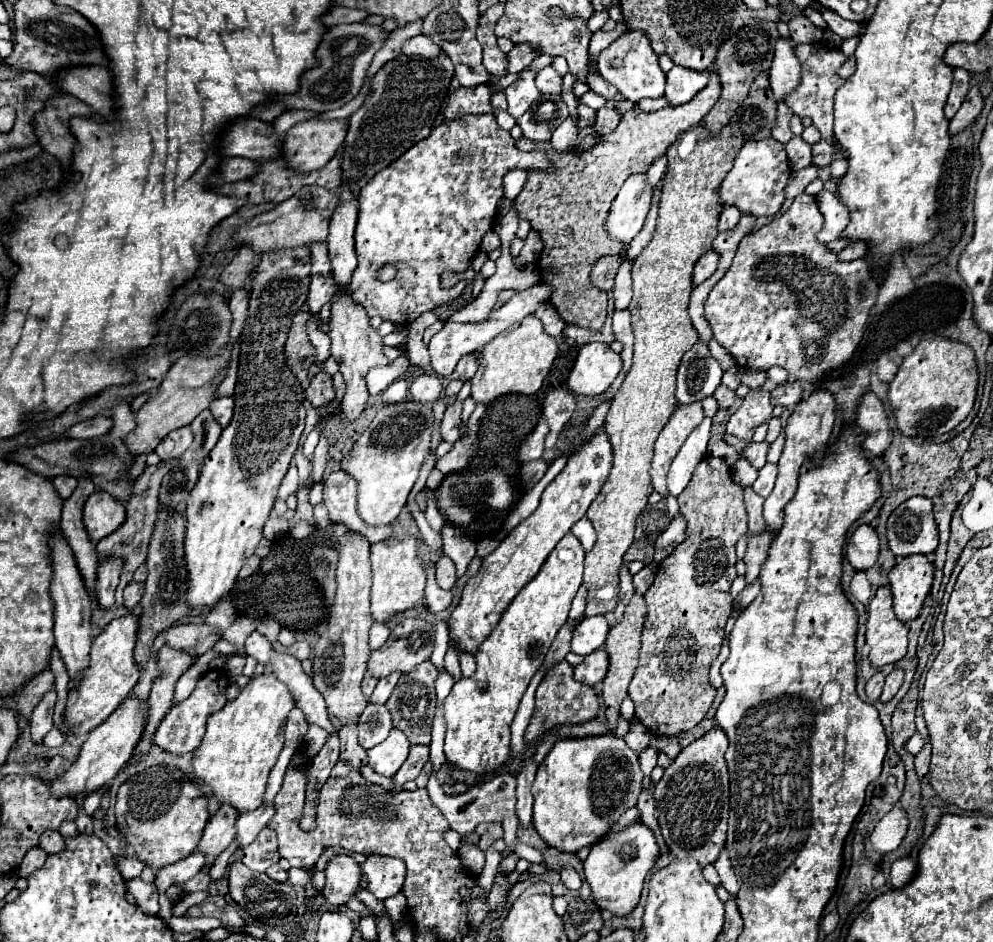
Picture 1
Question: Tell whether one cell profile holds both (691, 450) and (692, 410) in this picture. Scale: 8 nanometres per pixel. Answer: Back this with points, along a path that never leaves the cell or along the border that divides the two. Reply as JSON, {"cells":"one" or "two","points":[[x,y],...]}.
{"cells":"two","points":[[667,485],[666,475],[674,457],[678,454],[686,437],[705,417]]}

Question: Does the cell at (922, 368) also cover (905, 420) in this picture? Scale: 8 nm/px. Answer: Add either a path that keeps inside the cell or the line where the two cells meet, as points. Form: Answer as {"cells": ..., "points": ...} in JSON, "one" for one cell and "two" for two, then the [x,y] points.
{"cells":"one","points":[[927,376],[923,401],[911,406]]}

